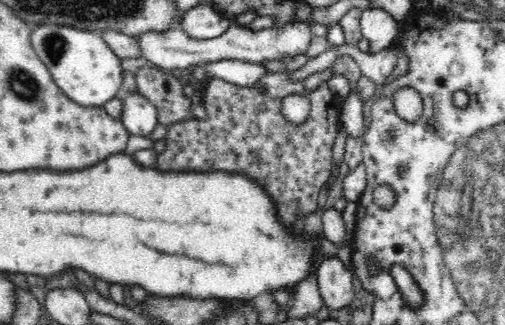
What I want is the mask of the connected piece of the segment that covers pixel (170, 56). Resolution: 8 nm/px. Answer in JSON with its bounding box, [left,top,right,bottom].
[136,21,314,73]

